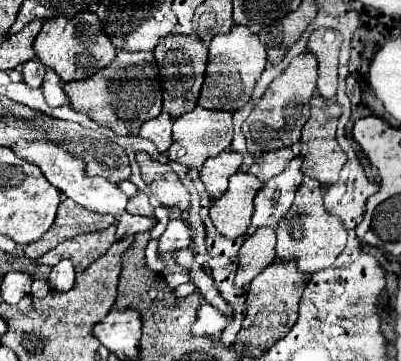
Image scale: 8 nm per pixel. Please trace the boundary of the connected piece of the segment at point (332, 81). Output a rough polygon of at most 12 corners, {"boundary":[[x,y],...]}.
{"boundary":[[319,27],[307,51],[317,55],[317,91],[333,99],[341,33]]}

